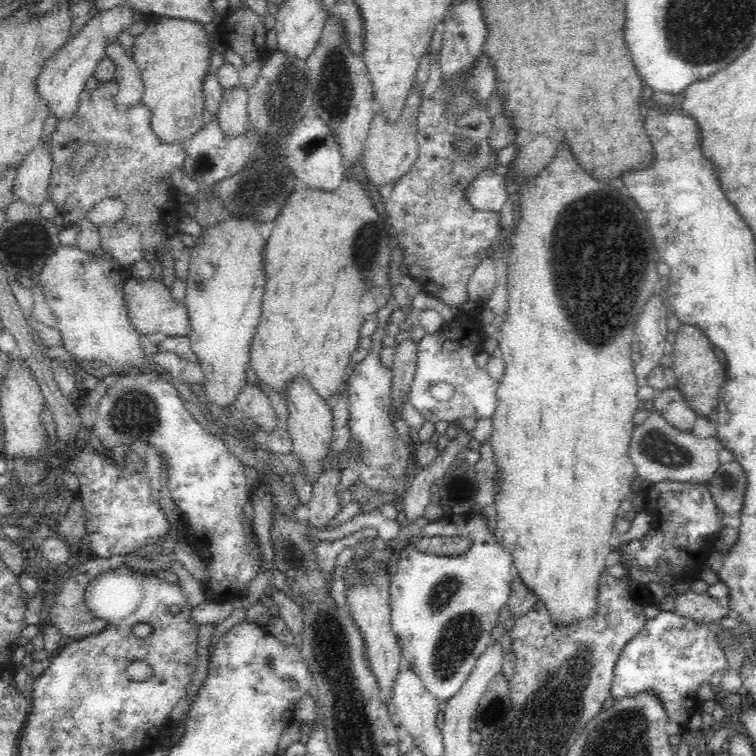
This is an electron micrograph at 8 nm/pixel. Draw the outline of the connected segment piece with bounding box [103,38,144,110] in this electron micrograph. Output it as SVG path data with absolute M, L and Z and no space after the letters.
M112 38L106 42L104 55L114 63L115 79L120 83L120 94L115 101L120 110L126 110L128 106L140 103L144 93L144 84L141 80L139 66L136 61L126 53L118 38Z

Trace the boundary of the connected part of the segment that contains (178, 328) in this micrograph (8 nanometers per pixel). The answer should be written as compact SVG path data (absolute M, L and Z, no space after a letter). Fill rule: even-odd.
M152 278L148 280L129 279L124 284L124 303L132 326L139 334L165 334L166 336L184 336L190 332L190 319L186 305L176 303L170 297L170 289Z

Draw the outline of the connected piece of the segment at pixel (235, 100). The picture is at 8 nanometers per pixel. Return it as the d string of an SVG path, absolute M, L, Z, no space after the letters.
M232 87L223 92L222 102L216 112L216 121L226 137L238 137L244 133L248 124L247 102L249 92Z

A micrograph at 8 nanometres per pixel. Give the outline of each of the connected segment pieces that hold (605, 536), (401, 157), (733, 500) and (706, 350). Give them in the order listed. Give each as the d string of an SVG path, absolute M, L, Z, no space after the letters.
M564 144L558 148L552 164L544 168L540 176L531 183L522 185L518 194L520 194L519 206L516 208L518 224L510 233L510 249L507 251L508 310L506 319L496 336L498 350L503 356L506 368L497 390L497 407L492 418L494 430L489 441L494 451L495 473L498 473L498 478L495 478L496 496L492 503L496 510L496 515L493 517L493 535L502 549L511 555L515 574L522 579L528 590L536 595L536 601L546 606L552 623L556 627L567 627L592 616L597 611L600 576L606 572L613 558L615 520L622 513L620 505L635 492L633 482L636 481L636 471L630 461L629 452L631 437L636 426L632 420L634 412L643 404L637 396L639 386L634 375L634 363L630 359L630 353L636 348L636 321L649 298L659 289L660 276L656 269L659 257L657 250L654 250L648 224L644 220L645 214L638 208L638 204L628 196L622 198L622 194L614 186L606 182L598 182L588 174L584 174L582 168L576 164L570 148Z
M412 89L406 97L401 117L393 125L386 121L382 111L377 111L371 120L360 161L367 179L378 190L386 184L395 184L400 177L404 177L418 158L417 118L423 98L422 93L417 94Z
M733 461L720 465L710 478L708 488L717 510L721 510L722 514L734 516L741 512L747 480L744 469L738 462Z
M680 325L673 346L673 365L676 375L675 388L680 391L688 406L700 417L713 418L718 402L718 393L725 381L725 366L716 358L706 335L694 325Z

